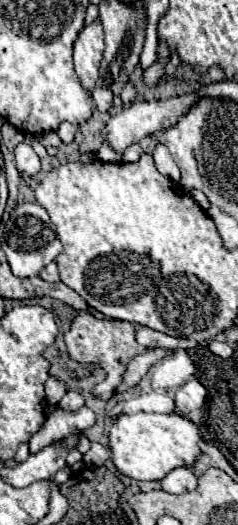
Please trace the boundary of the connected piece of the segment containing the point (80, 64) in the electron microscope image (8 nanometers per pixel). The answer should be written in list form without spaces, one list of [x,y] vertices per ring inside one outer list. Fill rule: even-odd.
[[[93,20],[89,26],[85,26],[75,44],[73,44],[73,60],[75,60],[75,72],[79,74],[83,86],[91,92],[97,78],[99,78],[99,64],[103,58],[103,26],[101,20]]]

